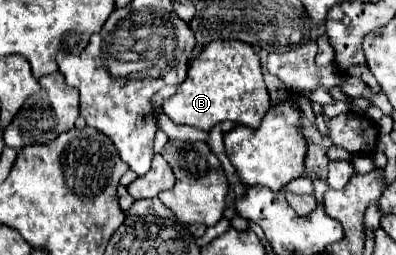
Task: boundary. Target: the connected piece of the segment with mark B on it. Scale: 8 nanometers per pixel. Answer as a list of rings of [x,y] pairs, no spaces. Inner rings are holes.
[[[212,42],[212,46],[206,46],[190,64],[188,78],[178,86],[172,98],[164,100],[162,108],[174,124],[188,124],[206,132],[224,120],[250,128],[260,126],[262,116],[270,108],[260,56],[244,42]]]

